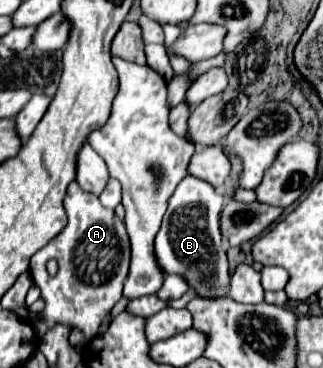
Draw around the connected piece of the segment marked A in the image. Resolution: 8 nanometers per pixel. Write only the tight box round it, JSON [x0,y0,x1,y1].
[29,183,129,341]

